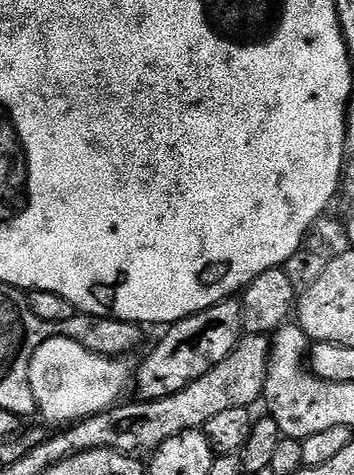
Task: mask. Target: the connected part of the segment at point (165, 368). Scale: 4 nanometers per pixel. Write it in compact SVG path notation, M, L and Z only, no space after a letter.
M234 297L224 299L191 317L172 324L169 331L153 347L153 352L146 357L135 371L135 387L141 390L141 399L162 399L179 393L191 381L211 373L219 361L223 361L237 348L237 342L243 338L241 329L241 300Z

